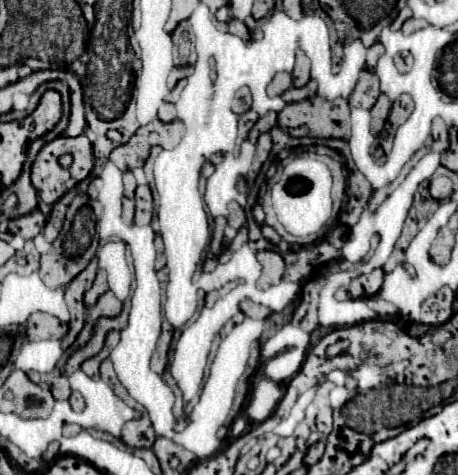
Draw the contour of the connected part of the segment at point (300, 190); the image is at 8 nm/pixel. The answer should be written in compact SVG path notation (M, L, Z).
M295 177L295 179L291 179L287 183L287 191L291 195L303 195L307 189L309 189L309 181L307 179L301 179L301 177Z

